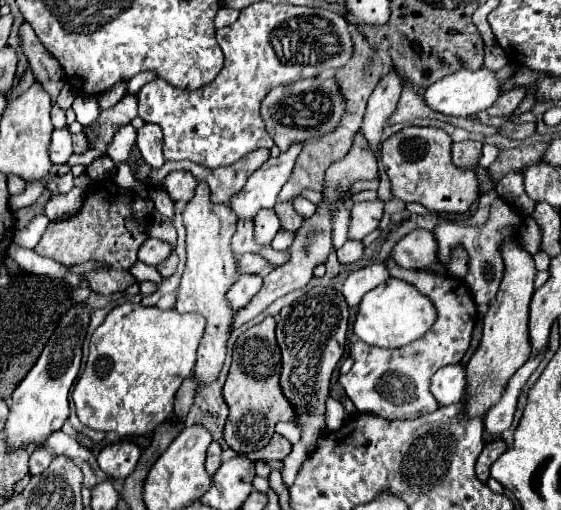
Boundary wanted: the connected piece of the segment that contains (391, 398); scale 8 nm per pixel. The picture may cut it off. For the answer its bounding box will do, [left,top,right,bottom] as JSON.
[340,260,476,420]

